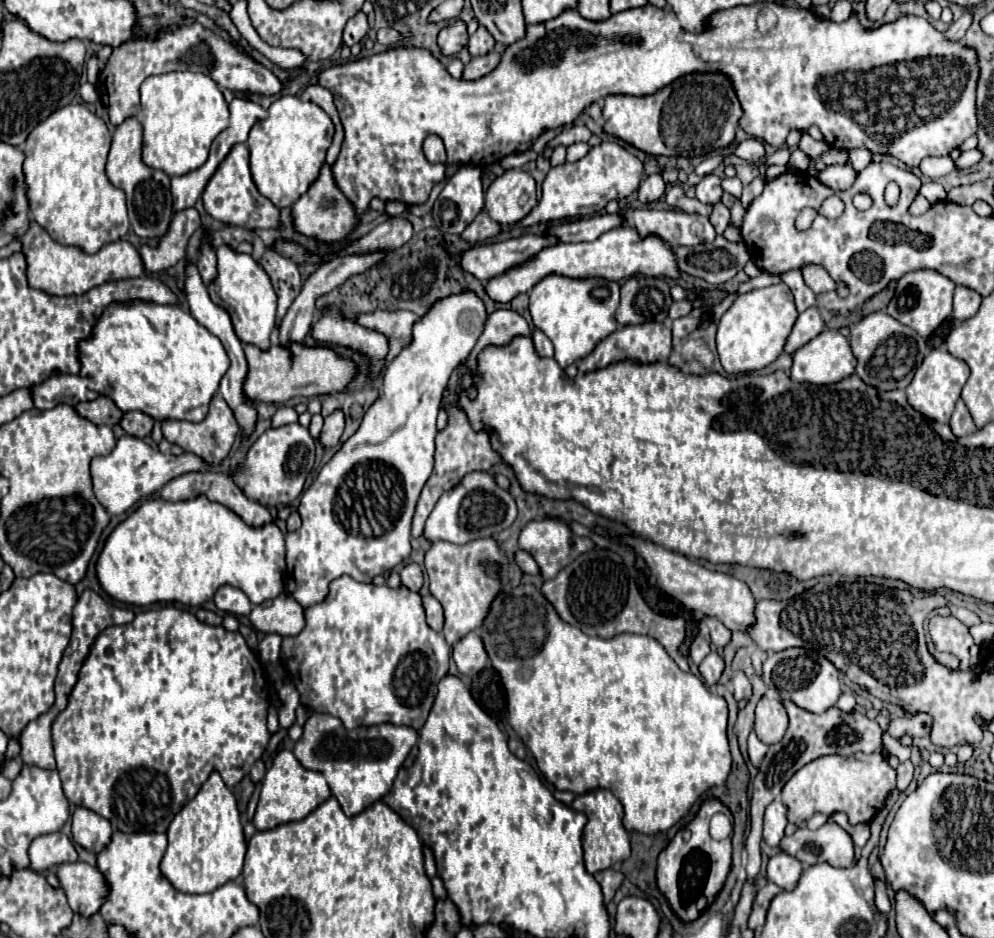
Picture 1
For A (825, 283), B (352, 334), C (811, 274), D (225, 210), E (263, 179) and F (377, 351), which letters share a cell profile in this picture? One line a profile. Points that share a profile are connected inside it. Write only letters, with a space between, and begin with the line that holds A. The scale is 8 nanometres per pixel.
A C
B F
D
E

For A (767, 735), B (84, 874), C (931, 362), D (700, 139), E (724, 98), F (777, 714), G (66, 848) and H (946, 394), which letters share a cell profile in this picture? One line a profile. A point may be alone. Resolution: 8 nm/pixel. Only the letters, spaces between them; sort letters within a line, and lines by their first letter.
A F
B
C H
D E
G

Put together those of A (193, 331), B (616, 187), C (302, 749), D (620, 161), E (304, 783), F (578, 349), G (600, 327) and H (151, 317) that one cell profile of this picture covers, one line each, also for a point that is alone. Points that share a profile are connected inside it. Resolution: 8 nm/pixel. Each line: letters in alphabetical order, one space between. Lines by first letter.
A H
B D
C
E
F G

